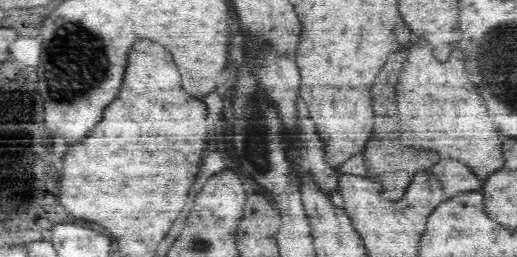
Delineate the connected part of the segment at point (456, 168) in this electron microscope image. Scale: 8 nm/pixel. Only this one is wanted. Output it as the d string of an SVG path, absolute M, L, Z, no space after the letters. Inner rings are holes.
M440 159L434 164L434 173L447 198L466 191L480 189L480 177L472 173L472 169L460 159Z

